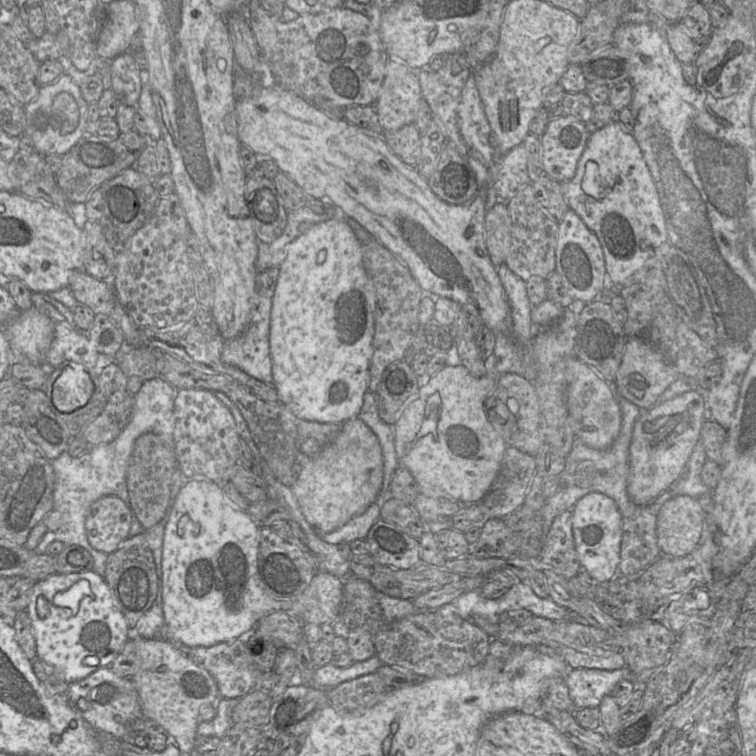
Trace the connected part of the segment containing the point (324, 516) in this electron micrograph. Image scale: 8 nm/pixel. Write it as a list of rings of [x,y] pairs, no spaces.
[[[360,419],[341,425],[335,439],[313,457],[291,486],[307,523],[322,533],[332,532],[373,504],[383,483],[383,456],[379,441]]]

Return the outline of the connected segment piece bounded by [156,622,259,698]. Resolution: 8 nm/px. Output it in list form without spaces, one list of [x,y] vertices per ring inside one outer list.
[[[165,622],[162,632],[156,638],[171,642],[182,654],[207,670],[216,681],[221,698],[242,698],[249,692],[255,690],[255,685],[258,683],[259,670],[254,667],[247,653],[244,639],[218,643],[210,647],[188,647],[175,641],[169,635],[165,627]]]

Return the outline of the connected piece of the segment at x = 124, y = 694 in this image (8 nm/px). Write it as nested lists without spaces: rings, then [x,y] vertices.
[[[101,667],[86,678],[70,683],[67,697],[75,708],[78,700],[88,702],[86,711],[78,710],[80,716],[98,733],[116,738],[128,737],[132,724],[143,717],[140,698],[132,679],[118,676],[110,667]]]

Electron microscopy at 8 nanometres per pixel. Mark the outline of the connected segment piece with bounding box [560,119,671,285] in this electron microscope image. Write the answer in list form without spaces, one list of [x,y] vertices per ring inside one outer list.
[[[617,119],[590,134],[578,161],[575,176],[560,183],[569,208],[599,239],[605,257],[606,272],[614,284],[628,285],[640,281],[668,252],[671,243],[655,183],[638,143]]]

